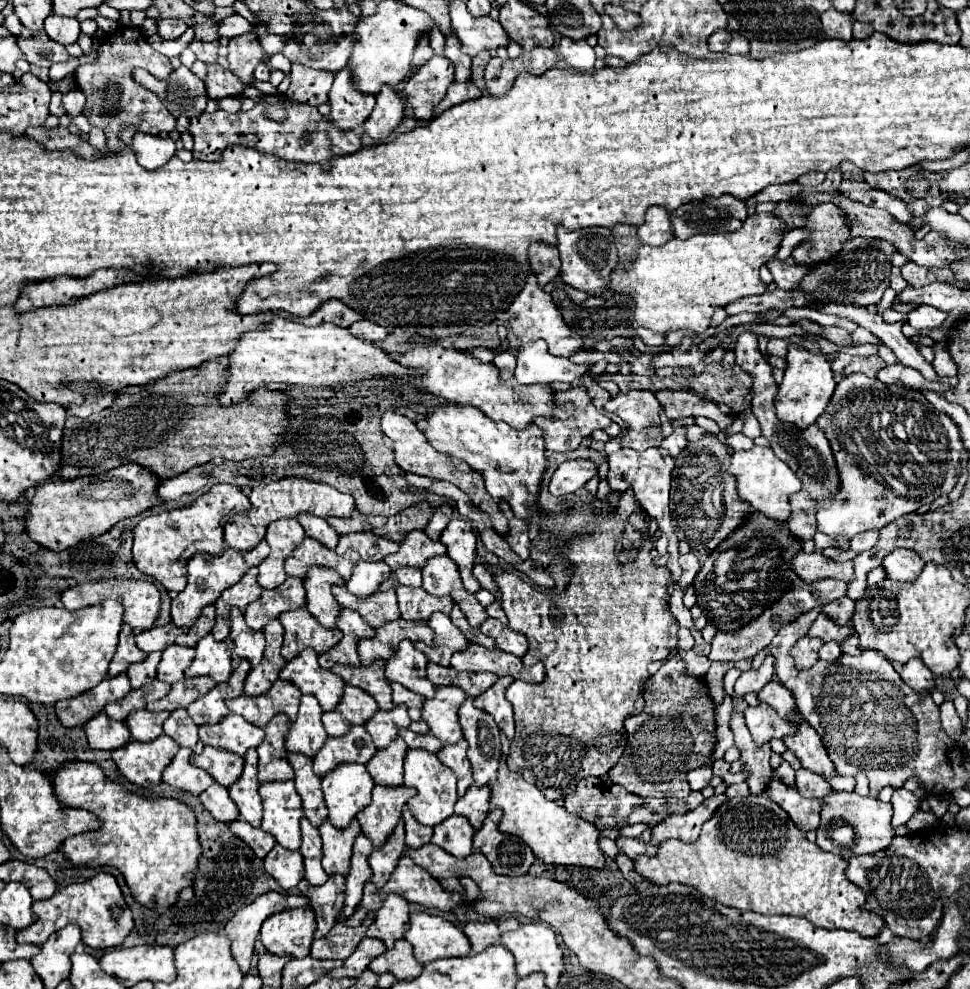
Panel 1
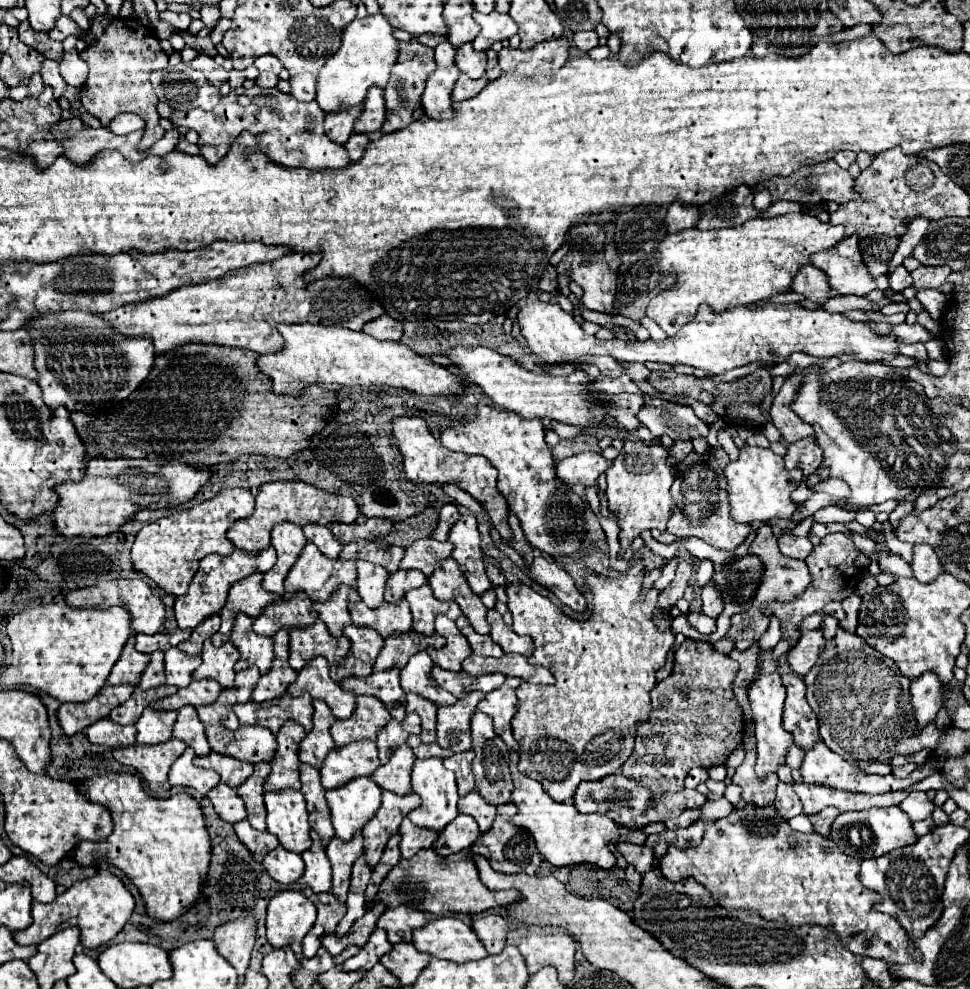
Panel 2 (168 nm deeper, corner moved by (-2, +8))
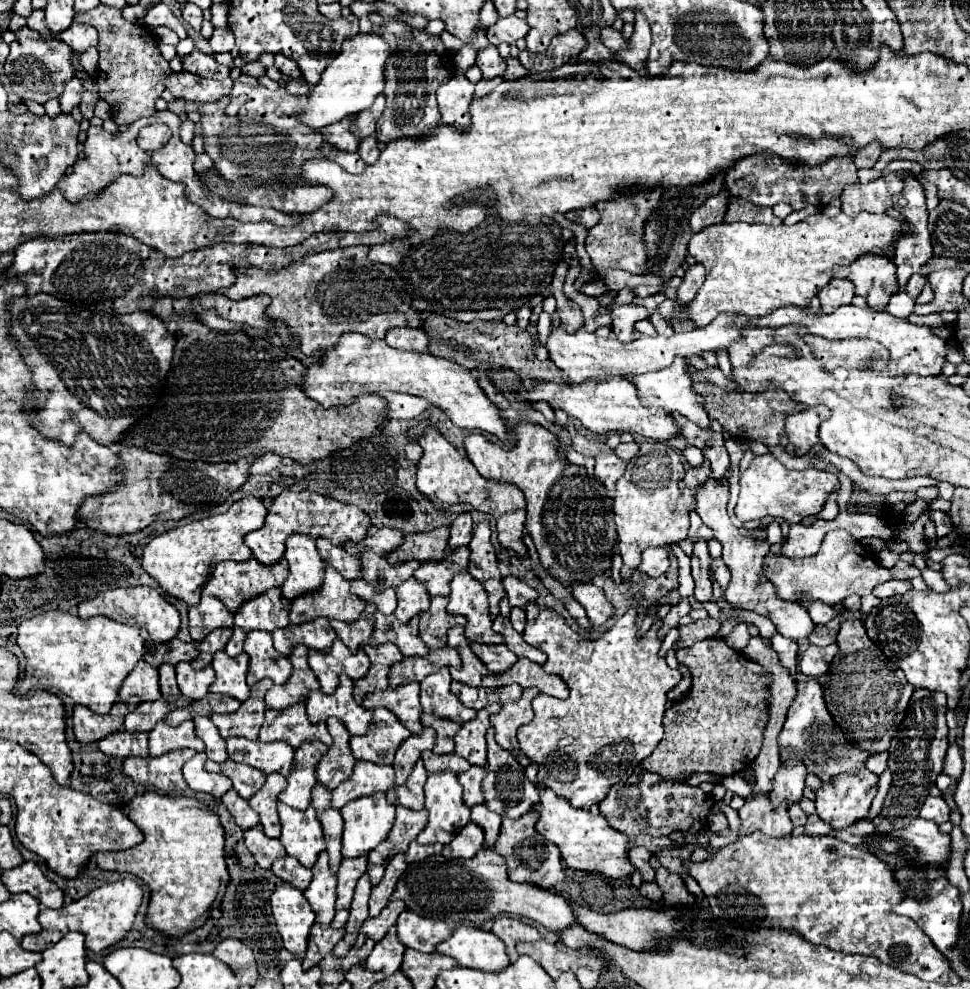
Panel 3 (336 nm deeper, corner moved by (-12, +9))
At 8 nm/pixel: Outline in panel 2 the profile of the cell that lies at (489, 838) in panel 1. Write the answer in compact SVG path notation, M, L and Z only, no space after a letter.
M513 803L499 805L497 807L497 817L493 821L493 827L487 833L479 835L479 839L475 841L475 845L469 851L473 851L475 855L481 855L481 857L487 857L491 867L495 871L499 871L499 873L527 873L527 875L535 875L535 871L543 863L543 857L537 851L535 839L531 837L531 833L509 823L515 813L517 813L517 807Z

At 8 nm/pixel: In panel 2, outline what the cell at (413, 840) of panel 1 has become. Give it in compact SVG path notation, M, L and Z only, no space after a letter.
M409 817L403 819L401 823L401 855L403 859L409 859L411 855L415 855L417 851L421 849L431 849L435 839L437 839L437 833L435 831L429 831L429 829L421 829L421 827L415 827Z

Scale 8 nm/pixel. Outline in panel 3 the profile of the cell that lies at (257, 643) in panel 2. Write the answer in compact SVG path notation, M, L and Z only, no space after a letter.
M251 630L245 638L245 648L249 654L249 670L255 674L255 678L271 678L275 684L287 682L291 674L291 662L287 656L279 654L273 648L271 634L263 630Z

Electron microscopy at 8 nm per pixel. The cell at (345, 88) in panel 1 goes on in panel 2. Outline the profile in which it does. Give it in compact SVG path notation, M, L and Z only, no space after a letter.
M345 107L345 109L337 111L337 113L325 115L325 131L327 131L327 137L333 143L343 145L351 137L353 123L359 117L359 113L361 113L359 107Z

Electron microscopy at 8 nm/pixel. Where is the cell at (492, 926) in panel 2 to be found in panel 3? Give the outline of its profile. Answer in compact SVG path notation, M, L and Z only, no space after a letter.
M507 916L495 918L491 932L505 942L505 946L507 946L507 956L509 956L511 962L515 962L517 956L519 956L517 950L515 950L515 944L517 944L519 940L523 940L523 942L535 942L535 940L541 938L539 932L537 932L537 928L533 928L533 926L529 926L529 924L523 924L523 922L517 920L517 918L507 918Z

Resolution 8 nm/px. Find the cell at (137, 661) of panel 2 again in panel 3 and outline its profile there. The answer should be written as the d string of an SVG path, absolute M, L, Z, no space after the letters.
M139 660L137 666L129 672L129 676L123 680L121 690L119 690L119 702L125 702L133 694L139 696L145 702L161 698L159 672L157 672L155 666L145 664L143 660Z

